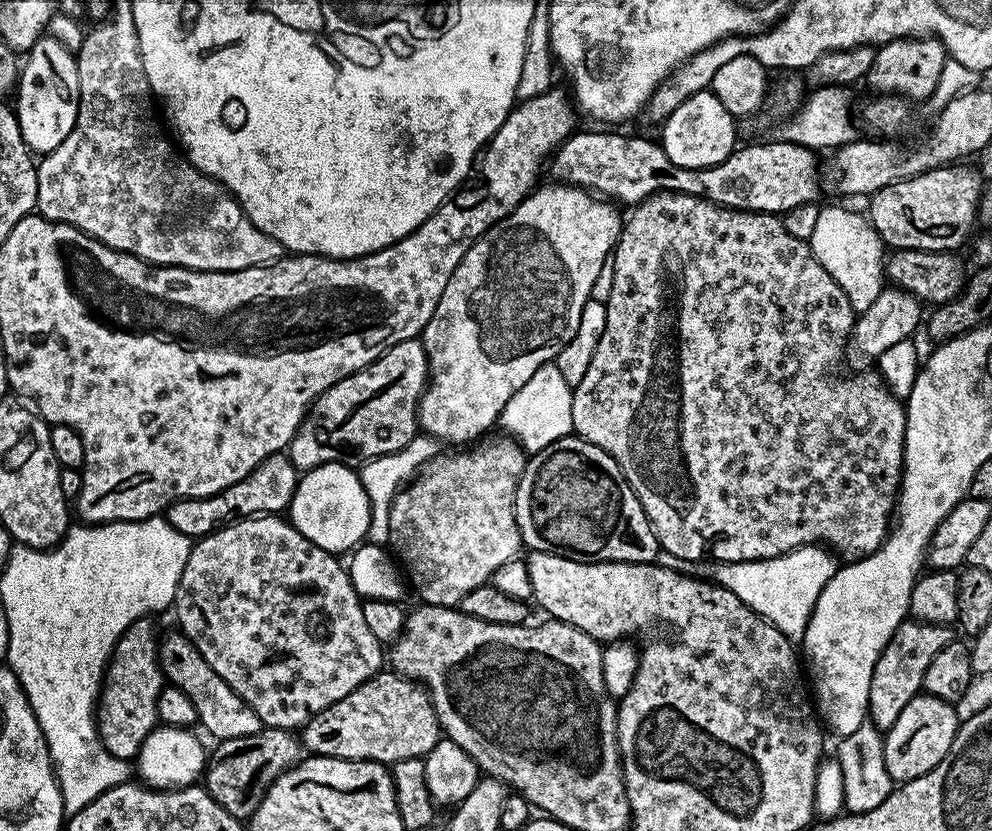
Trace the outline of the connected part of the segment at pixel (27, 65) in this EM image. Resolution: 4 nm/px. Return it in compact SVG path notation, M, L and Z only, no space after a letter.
M49 34L41 36L26 53L26 59L18 81L20 97L14 103L14 111L29 149L36 154L47 154L62 146L70 130L74 130L80 105L78 66L74 53Z

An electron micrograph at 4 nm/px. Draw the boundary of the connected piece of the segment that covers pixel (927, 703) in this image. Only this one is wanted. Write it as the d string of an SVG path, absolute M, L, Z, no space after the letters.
M927 694L915 696L913 700L906 702L906 706L902 706L898 722L894 722L894 726L887 729L884 736L886 770L894 782L918 778L934 770L934 766L938 766L938 762L946 758L962 723L962 716L956 710L956 704L947 704L942 698Z

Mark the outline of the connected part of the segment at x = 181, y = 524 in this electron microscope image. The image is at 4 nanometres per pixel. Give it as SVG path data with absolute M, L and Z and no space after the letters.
M287 454L268 456L246 478L226 486L213 496L199 496L185 500L173 500L166 509L166 519L174 530L191 538L209 536L217 528L231 524L233 520L243 520L249 516L280 514L289 507L298 481L298 470Z

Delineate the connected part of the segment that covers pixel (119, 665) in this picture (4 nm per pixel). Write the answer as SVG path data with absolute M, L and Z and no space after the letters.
M148 618L134 621L113 646L95 709L96 728L104 748L118 759L127 761L139 755L147 736L158 727L156 703L166 683L164 673L160 671L160 640L150 621Z

